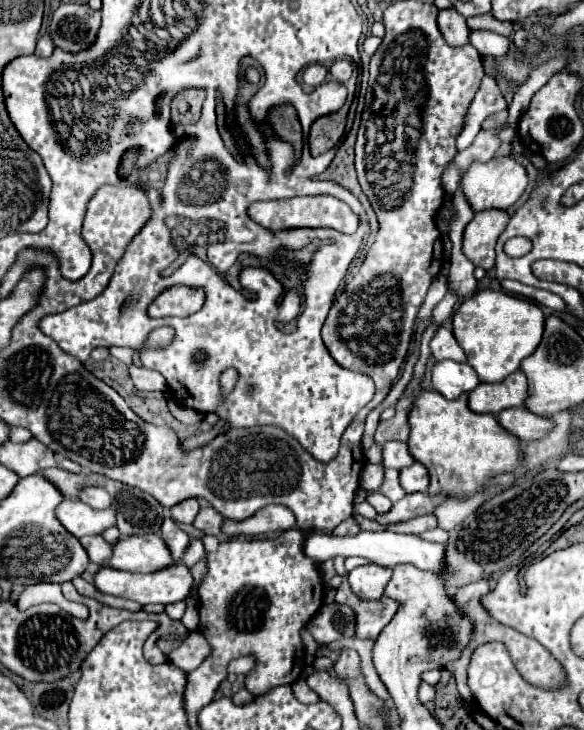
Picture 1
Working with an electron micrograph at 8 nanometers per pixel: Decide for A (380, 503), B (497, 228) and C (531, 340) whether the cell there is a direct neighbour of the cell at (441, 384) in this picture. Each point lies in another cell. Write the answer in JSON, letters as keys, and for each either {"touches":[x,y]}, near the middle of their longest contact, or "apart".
{"A":"apart","B":"apart","C":{"touches":[474,370]}}

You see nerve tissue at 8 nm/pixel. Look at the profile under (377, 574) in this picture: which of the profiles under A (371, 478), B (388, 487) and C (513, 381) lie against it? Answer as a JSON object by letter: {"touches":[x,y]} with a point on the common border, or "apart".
{"A":"apart","B":"apart","C":"apart"}

